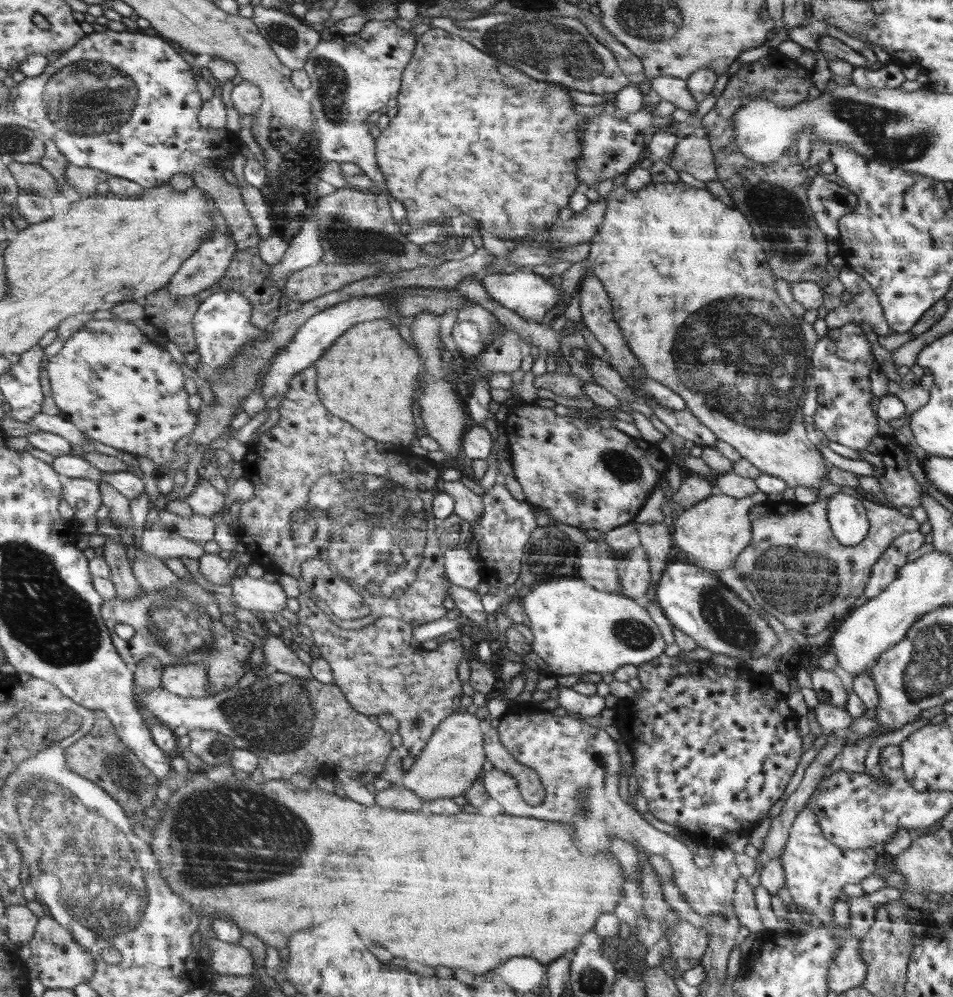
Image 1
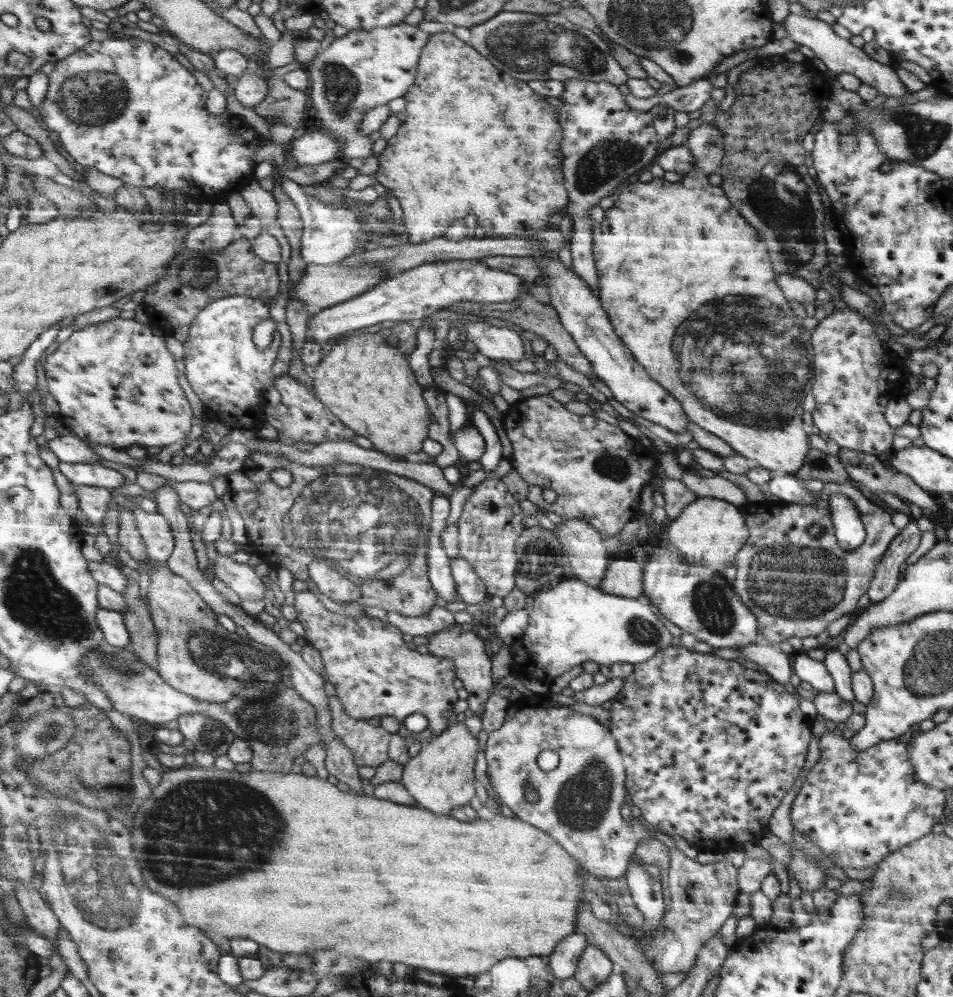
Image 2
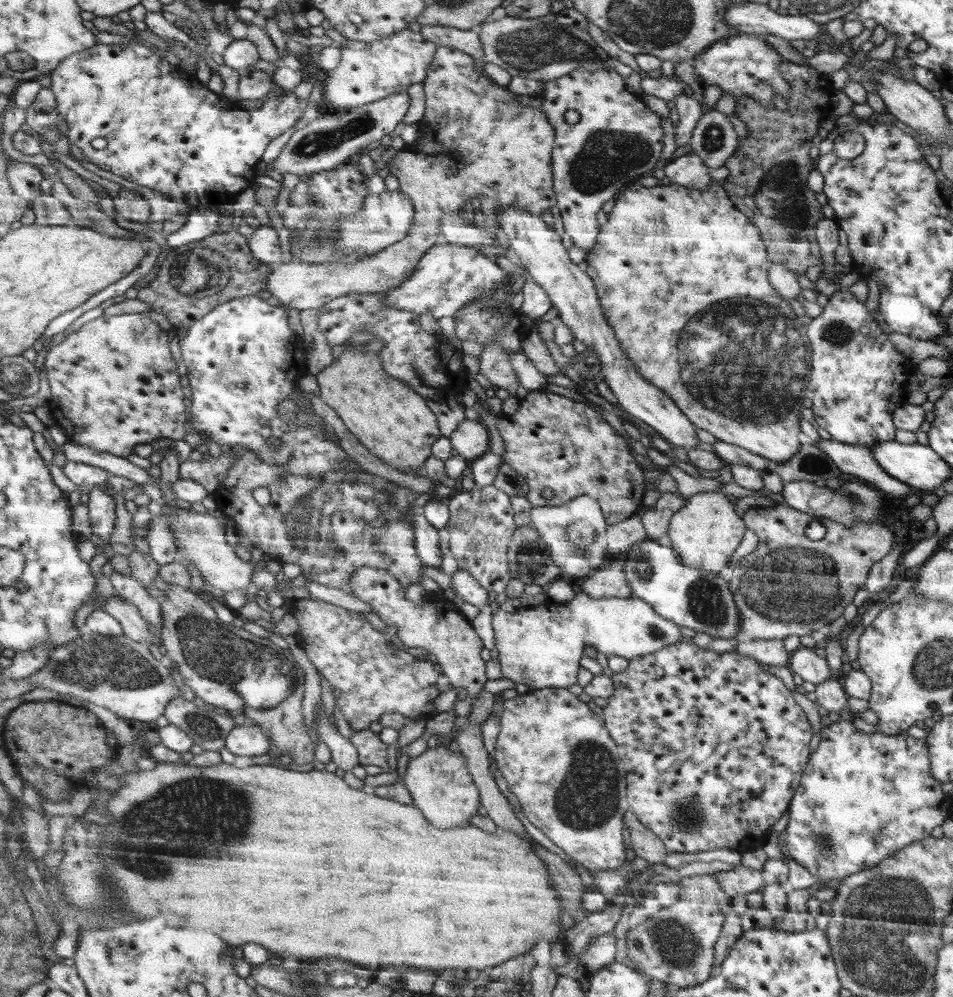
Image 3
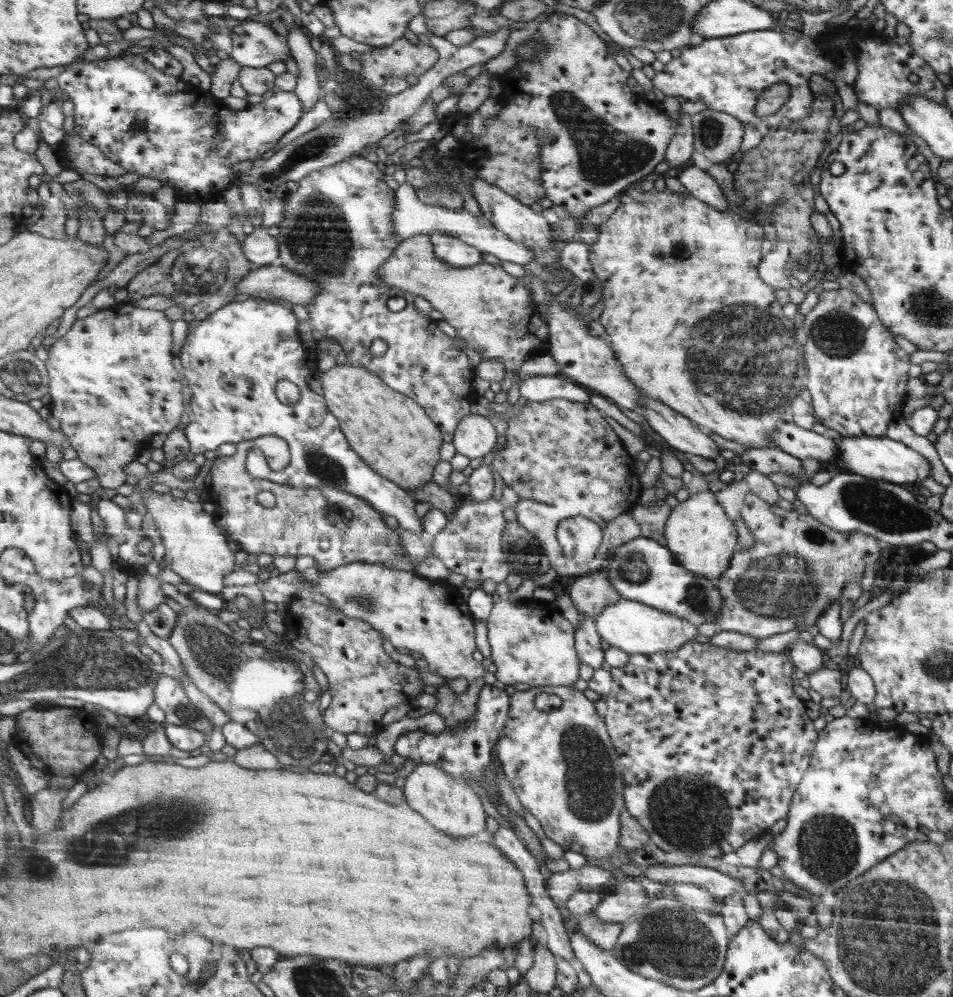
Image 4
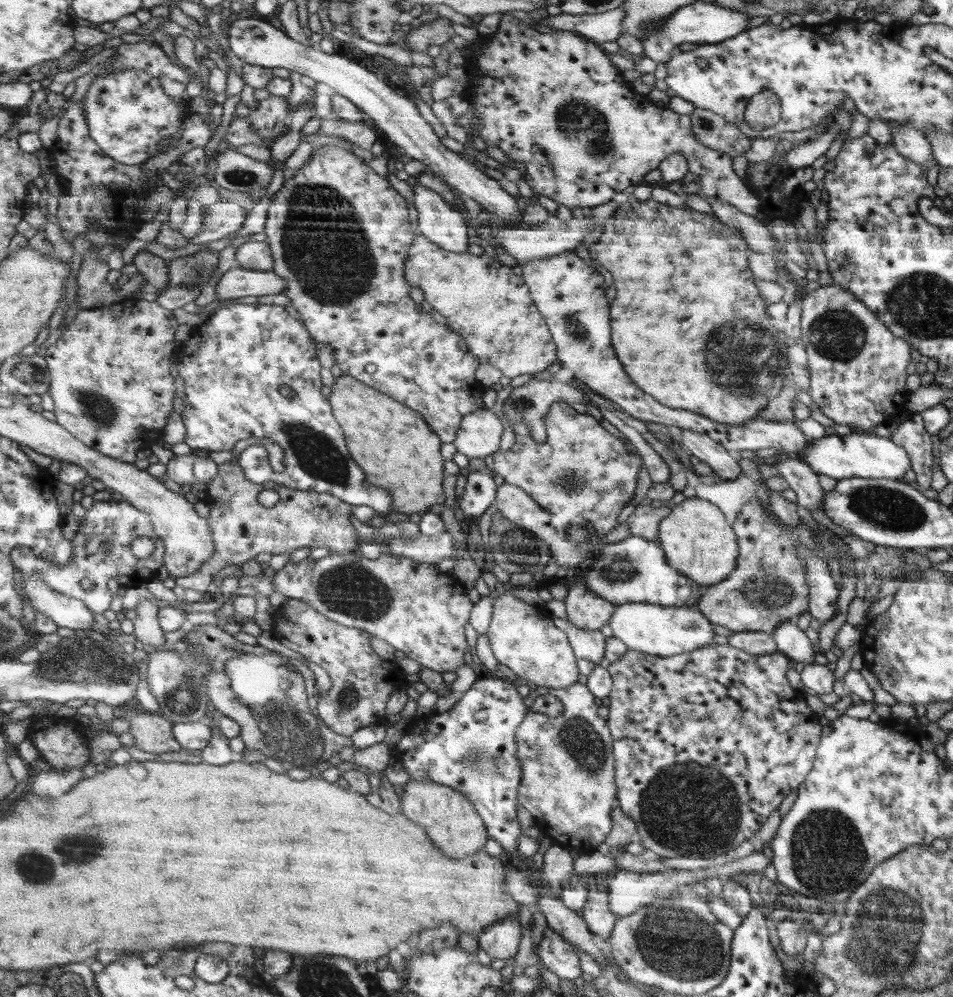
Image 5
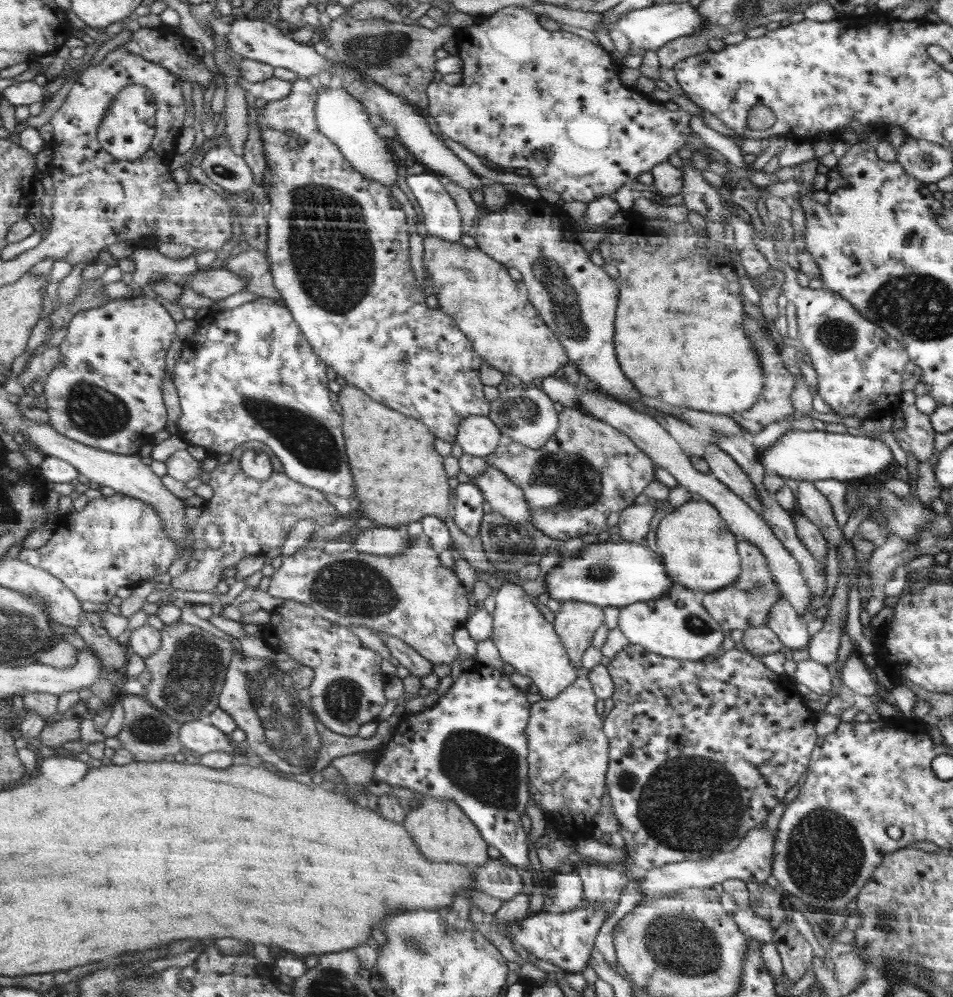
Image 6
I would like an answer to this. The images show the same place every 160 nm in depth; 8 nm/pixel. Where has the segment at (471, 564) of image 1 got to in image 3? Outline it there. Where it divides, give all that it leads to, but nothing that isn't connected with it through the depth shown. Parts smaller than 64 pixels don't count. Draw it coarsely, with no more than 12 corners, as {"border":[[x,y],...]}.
{"border":[[467,570],[452,577],[452,590],[442,594],[450,603],[460,596],[474,611],[489,606],[488,591]]}

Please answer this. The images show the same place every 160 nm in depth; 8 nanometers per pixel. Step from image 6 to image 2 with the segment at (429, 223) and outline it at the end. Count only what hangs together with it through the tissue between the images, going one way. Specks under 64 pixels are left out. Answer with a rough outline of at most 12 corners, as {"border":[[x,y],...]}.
{"border":[[476,259],[426,262],[322,309],[331,338],[415,321],[459,302],[505,303],[523,279]]}

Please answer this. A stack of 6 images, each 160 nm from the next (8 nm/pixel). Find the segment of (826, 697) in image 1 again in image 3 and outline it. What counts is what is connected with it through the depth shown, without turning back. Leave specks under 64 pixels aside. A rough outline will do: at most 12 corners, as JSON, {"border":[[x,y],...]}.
{"border":[[813,649],[790,654],[788,669],[816,686],[834,678]]}

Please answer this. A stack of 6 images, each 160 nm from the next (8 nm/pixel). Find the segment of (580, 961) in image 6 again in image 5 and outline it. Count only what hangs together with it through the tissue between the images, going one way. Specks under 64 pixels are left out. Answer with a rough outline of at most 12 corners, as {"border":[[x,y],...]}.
{"border":[[547,928],[535,951],[564,980],[581,976],[577,946]]}

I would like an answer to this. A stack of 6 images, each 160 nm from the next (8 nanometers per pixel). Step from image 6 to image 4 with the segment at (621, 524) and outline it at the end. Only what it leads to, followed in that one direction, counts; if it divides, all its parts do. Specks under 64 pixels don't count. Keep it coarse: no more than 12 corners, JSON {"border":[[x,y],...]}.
{"border":[[660,502],[638,505],[631,514],[644,537],[664,542],[671,510]]}

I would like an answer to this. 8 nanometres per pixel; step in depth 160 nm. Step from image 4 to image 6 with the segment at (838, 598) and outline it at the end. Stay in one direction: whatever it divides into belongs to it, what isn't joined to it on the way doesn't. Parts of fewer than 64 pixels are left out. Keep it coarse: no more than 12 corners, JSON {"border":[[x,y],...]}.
{"border":[[740,539],[742,578],[706,593],[724,630],[766,626],[783,598],[768,559]]}

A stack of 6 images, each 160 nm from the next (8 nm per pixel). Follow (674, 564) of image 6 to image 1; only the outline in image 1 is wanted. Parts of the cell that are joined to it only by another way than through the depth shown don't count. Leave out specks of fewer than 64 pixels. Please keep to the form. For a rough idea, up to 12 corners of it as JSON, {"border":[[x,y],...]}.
{"border":[[710,495],[670,522],[674,546],[712,572],[735,566],[758,500]]}

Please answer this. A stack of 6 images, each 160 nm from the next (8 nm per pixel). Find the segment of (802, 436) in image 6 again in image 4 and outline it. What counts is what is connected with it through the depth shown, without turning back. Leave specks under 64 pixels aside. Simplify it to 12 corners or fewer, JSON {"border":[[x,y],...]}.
{"border":[[840,437],[829,462],[899,485],[930,477],[922,454],[889,437]]}

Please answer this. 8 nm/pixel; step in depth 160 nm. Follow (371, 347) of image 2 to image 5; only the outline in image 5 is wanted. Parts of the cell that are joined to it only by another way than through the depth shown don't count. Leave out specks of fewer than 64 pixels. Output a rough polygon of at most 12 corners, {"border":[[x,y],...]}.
{"border":[[347,374],[333,415],[391,510],[442,504],[425,416]]}

